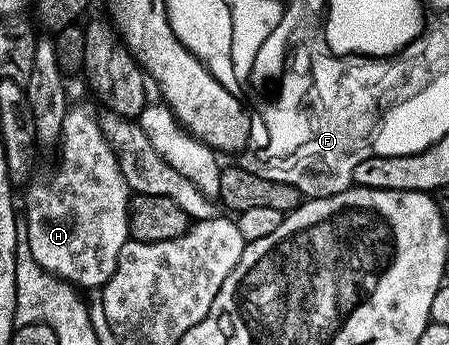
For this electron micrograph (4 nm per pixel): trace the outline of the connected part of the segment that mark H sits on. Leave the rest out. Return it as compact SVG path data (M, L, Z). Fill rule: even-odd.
M69 106L66 121L62 121L59 151L60 164L57 165L56 172L41 183L29 182L23 192L25 195L24 207L22 203L22 223L28 232L30 253L34 261L42 265L42 269L71 283L73 287L100 289L114 273L118 265L118 253L122 253L122 245L130 238L128 229L130 188L114 149L102 133L100 119L90 108Z

